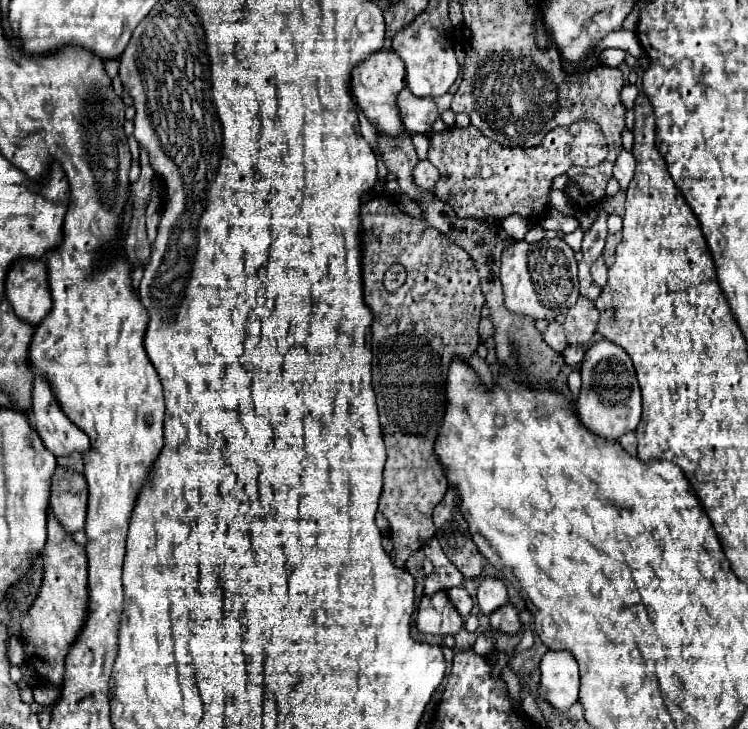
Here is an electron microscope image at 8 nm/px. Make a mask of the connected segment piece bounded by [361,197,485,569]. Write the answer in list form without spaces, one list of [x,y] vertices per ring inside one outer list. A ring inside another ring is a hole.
[[[375,197],[361,207],[363,219],[363,295],[365,303],[373,311],[371,335],[373,335],[373,389],[377,395],[379,419],[383,429],[383,439],[387,447],[387,463],[383,471],[383,495],[379,501],[379,511],[387,517],[391,525],[393,551],[391,559],[399,569],[405,569],[407,559],[421,549],[433,535],[433,507],[443,499],[449,481],[445,479],[445,469],[435,455],[435,441],[445,417],[445,381],[449,365],[453,359],[469,363],[475,349],[479,347],[479,315],[485,305],[479,277],[469,255],[447,239],[437,229],[425,225],[423,219],[409,217],[399,211],[397,203],[389,197]],[[401,263],[407,271],[405,285],[389,293],[383,287],[383,273],[393,265]]]

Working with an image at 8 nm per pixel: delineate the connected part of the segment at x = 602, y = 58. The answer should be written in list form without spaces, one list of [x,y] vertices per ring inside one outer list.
[[[605,49],[601,55],[599,55],[599,63],[605,65],[605,67],[619,67],[619,65],[625,59],[625,51],[623,49]]]

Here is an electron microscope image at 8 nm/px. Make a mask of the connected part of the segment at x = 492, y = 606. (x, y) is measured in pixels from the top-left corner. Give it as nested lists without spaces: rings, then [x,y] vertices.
[[[485,577],[477,589],[477,605],[483,615],[491,615],[497,611],[497,607],[503,607],[509,603],[507,587],[501,579],[497,577]]]

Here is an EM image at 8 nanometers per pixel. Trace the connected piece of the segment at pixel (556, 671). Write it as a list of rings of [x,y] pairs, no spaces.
[[[547,651],[541,657],[539,697],[553,709],[567,711],[577,703],[579,665],[569,651]]]

